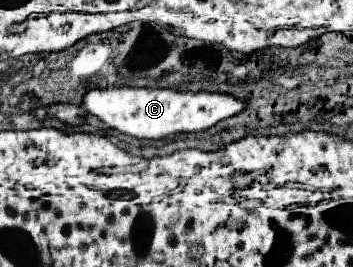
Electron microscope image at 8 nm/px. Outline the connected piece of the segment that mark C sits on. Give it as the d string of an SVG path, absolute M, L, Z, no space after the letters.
M113 87L93 89L85 95L83 107L89 115L99 117L111 129L133 135L137 139L163 139L177 133L199 133L215 123L237 115L245 109L245 101L227 93L209 91L173 91L173 89L151 89L151 87Z

